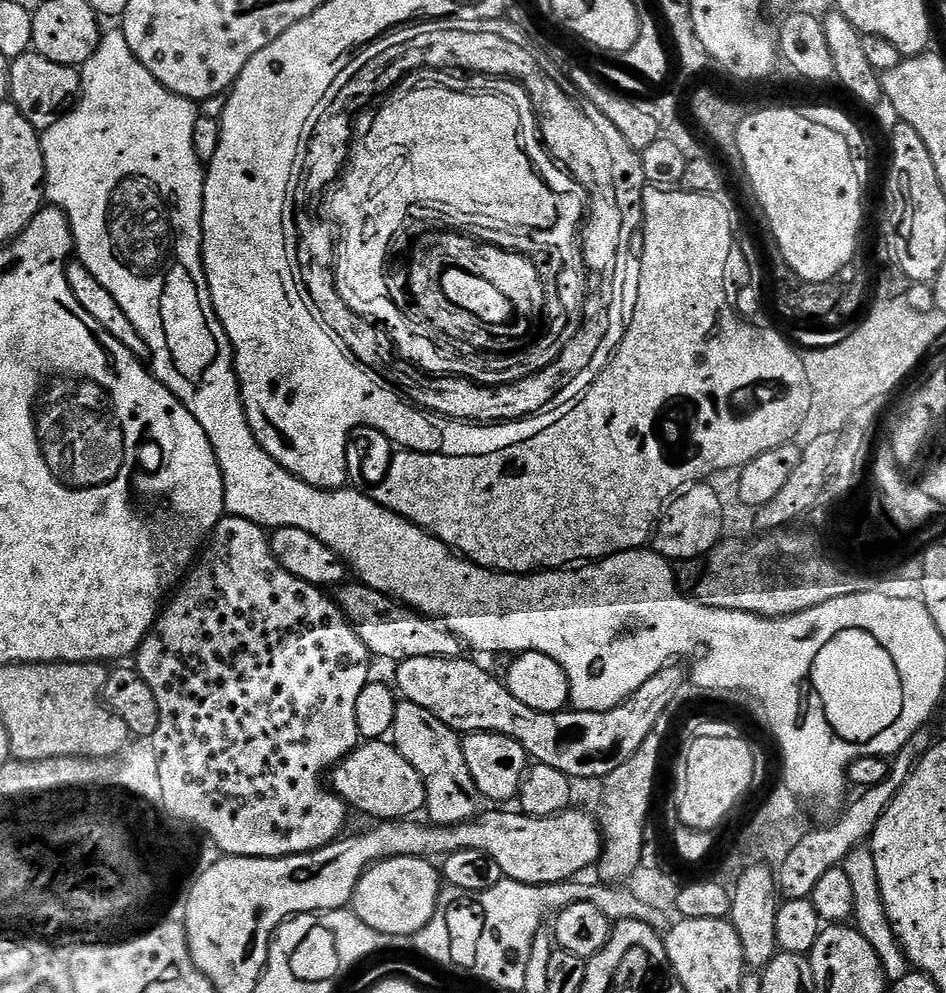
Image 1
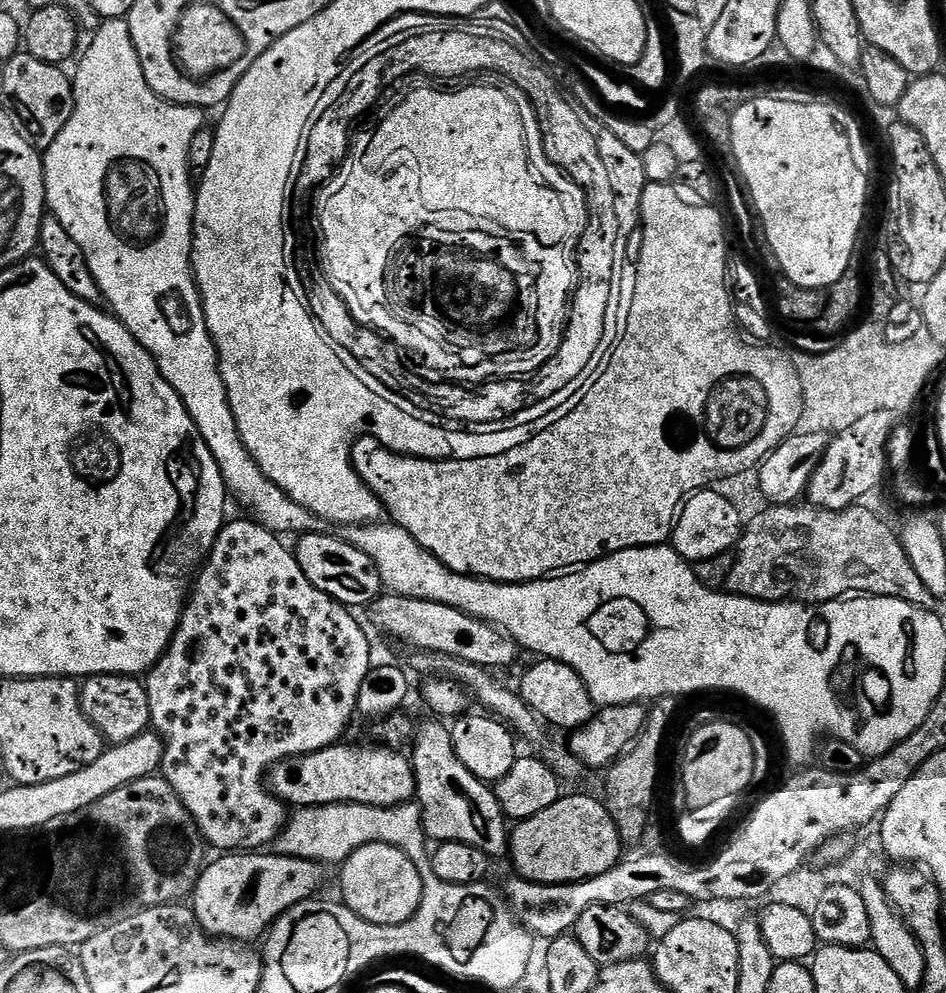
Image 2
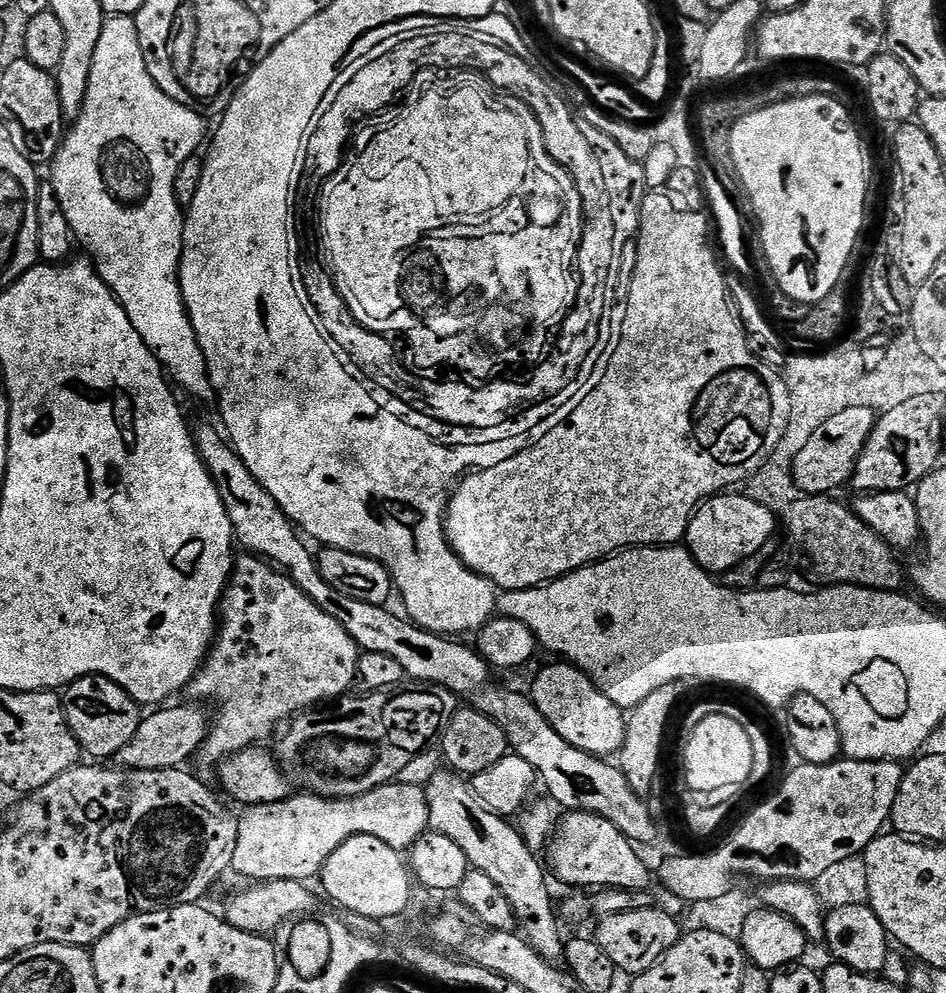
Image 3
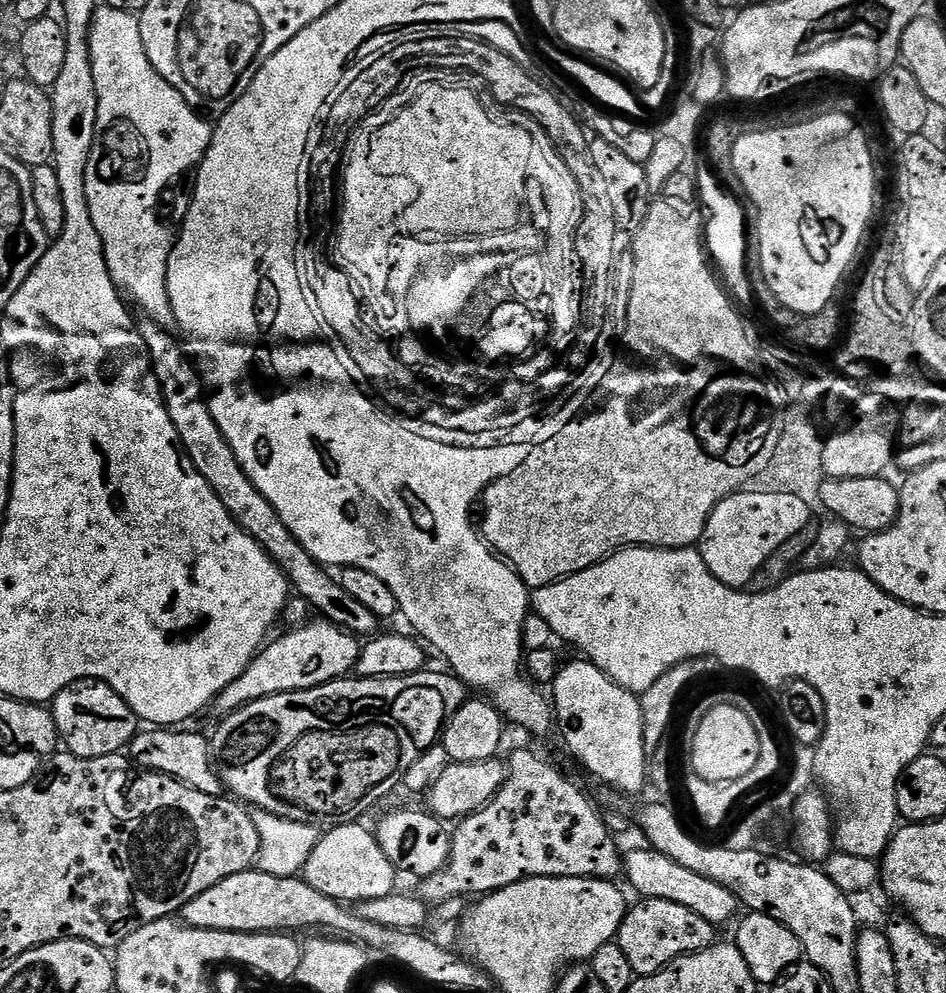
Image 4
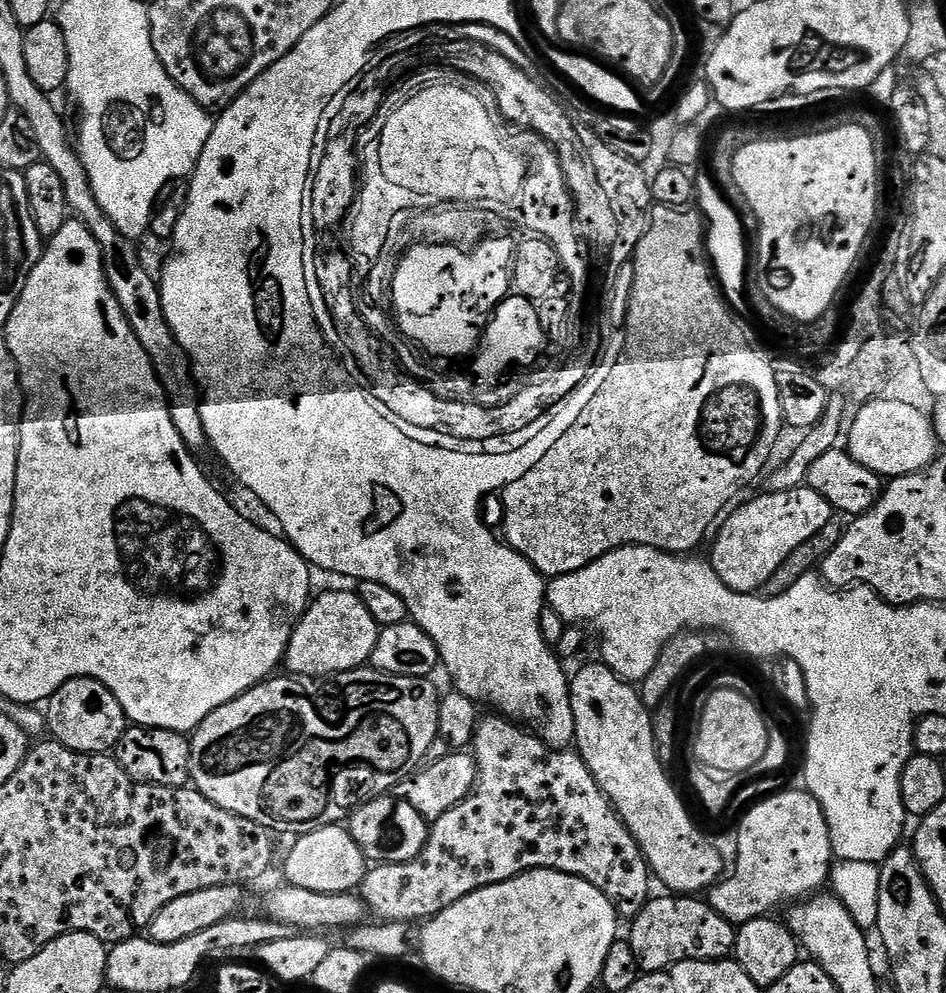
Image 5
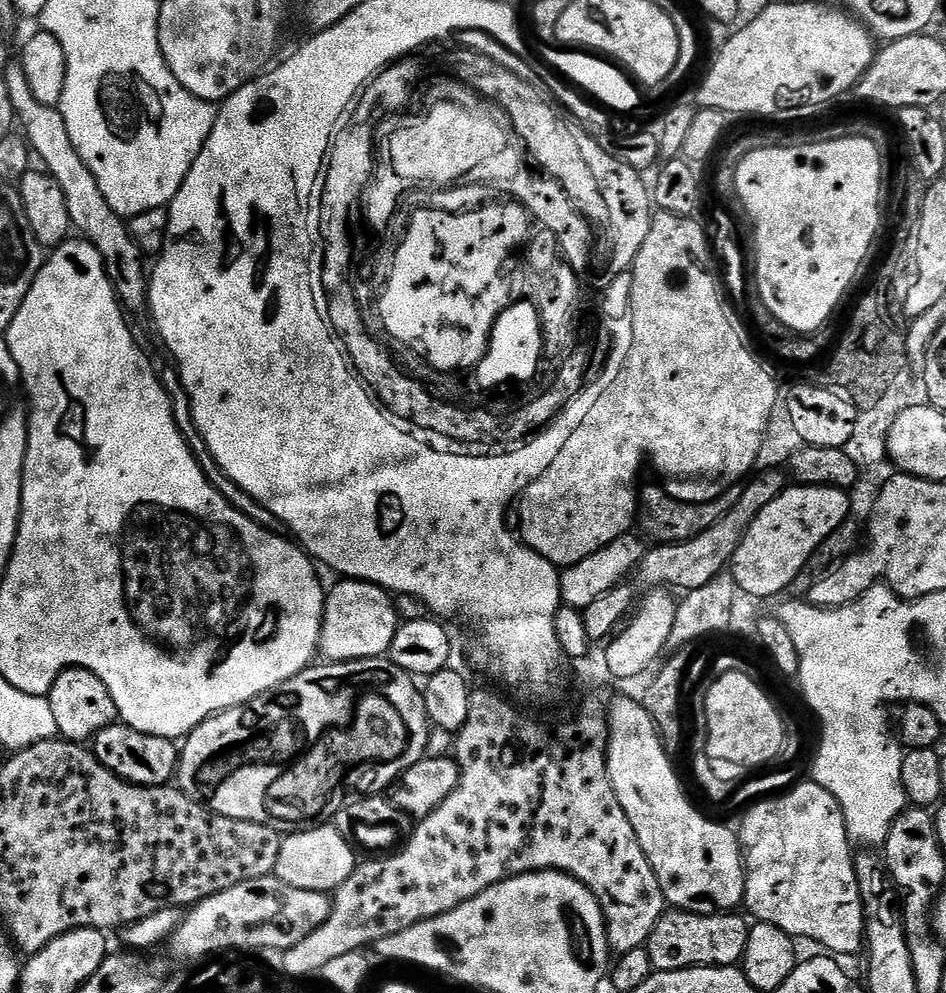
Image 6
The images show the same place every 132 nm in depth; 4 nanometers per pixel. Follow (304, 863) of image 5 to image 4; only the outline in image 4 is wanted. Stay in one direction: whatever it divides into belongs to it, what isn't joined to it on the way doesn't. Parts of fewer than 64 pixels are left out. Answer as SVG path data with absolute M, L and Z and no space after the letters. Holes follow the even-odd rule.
M340 822L321 835L302 871L302 879L314 890L341 902L386 898L386 894L397 891L398 869L382 854L382 846L378 846L375 835L362 825Z

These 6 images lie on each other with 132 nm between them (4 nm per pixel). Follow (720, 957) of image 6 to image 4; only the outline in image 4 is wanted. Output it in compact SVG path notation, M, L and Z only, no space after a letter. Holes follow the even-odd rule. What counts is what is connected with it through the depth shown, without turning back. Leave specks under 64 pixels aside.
M669 900L639 901L624 913L624 921L620 924L618 942L625 952L630 966L634 966L637 977L649 976L663 970L667 964L674 962L679 956L686 956L690 952L701 952L717 943L717 929L702 914L694 914L694 910L686 910L678 902Z

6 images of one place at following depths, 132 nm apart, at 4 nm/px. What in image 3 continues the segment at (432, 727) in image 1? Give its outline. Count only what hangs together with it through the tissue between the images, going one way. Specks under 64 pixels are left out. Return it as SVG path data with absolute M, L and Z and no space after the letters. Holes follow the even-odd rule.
M443 771L434 773L426 783L429 829L455 842L462 849L462 854L466 854L469 865L482 870L482 874L489 876L494 886L506 894L506 902L510 902L514 910L519 931L528 945L538 950L543 960L563 961L566 936L560 933L560 924L556 921L556 908L552 905L545 865L542 862L540 865L537 853L524 841L519 827L486 807L461 773Z

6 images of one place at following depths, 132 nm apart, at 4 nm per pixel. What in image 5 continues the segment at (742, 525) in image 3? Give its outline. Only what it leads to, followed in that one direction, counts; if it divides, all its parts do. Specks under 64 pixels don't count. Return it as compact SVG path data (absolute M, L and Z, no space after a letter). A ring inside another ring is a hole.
M807 486L790 489L788 492L768 490L764 494L746 501L741 508L733 507L723 517L724 525L722 520L720 533L712 544L711 566L718 578L735 592L759 593L782 562L798 546L814 538L814 534L818 534L834 515L830 502L826 502L822 494Z

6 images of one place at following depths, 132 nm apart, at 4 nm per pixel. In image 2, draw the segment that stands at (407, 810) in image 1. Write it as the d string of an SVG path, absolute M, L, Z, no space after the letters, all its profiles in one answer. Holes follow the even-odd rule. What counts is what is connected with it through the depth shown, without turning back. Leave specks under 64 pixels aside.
M341 742L332 745L330 748L323 748L317 752L311 752L305 756L291 756L282 762L278 762L270 769L270 790L274 795L283 800L285 805L291 806L293 809L326 807L328 804L361 804L368 807L397 807L399 804L406 804L416 800L416 775L412 769L411 759L407 755L404 756L400 752L395 752L392 746L384 746L388 748L375 748L372 744L348 744L349 742Z

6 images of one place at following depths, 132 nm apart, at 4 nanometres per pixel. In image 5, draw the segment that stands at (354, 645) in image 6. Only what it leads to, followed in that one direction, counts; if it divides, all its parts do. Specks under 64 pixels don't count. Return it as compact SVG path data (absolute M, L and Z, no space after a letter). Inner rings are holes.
M355 591L324 592L319 596L320 593L309 603L297 622L282 661L283 667L293 676L305 676L311 680L323 680L365 667L371 661L381 630L380 625L376 624L370 615L370 610L366 610L366 602L362 602L362 598Z

